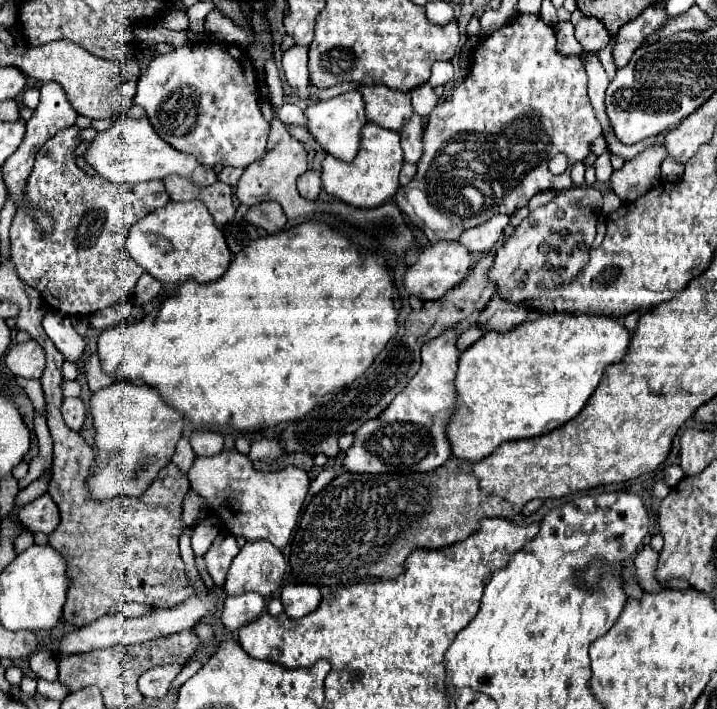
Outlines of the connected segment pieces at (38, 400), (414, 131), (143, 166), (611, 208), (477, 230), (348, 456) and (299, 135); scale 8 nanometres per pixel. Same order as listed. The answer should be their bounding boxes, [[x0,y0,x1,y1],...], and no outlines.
[[17,377,45,415],[400,113,423,163],[83,117,217,187],[600,191,621,215],[459,215,509,255],[343,331,459,473],[287,125,321,151]]

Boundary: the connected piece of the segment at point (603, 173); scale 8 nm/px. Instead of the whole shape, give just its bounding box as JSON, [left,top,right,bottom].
[595,151,613,183]

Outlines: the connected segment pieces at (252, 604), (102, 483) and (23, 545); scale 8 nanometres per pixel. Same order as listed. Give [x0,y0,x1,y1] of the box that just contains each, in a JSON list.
[[221,593,265,631],[87,381,183,499],[15,531,35,553]]

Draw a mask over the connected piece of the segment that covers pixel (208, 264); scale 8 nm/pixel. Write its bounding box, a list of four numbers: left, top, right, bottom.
[127,201,231,283]

